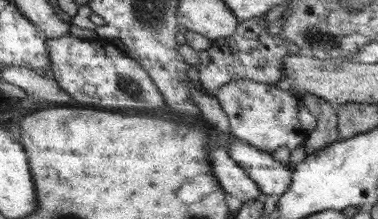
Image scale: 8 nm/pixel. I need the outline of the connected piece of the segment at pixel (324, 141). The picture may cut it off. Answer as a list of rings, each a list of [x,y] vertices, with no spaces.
[[[314,94],[298,95],[298,97],[301,104],[318,119],[317,129],[309,131],[308,140],[305,142],[308,155],[330,148],[333,142],[340,140],[339,116],[336,107]]]

